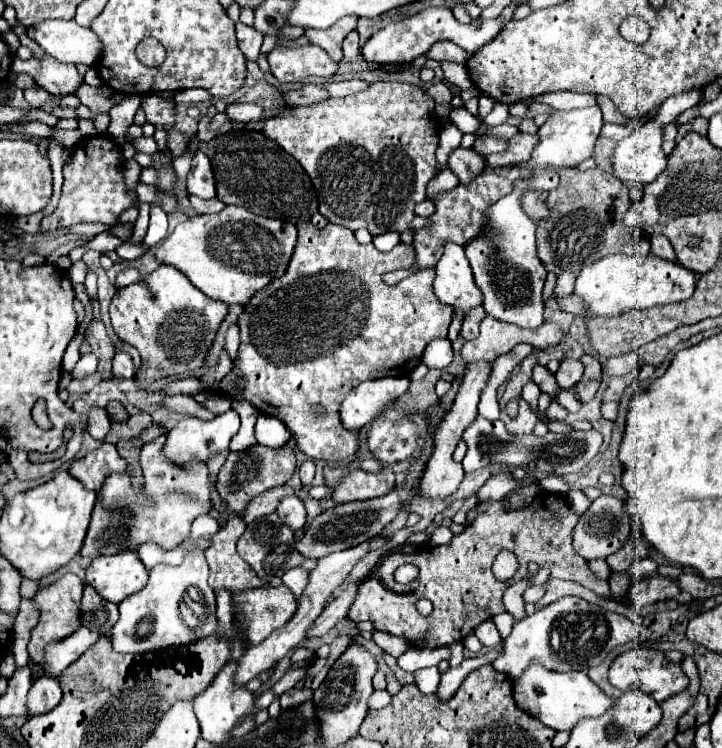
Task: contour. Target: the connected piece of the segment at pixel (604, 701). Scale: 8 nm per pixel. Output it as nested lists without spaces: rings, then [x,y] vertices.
[[[531,664],[521,678],[513,682],[515,702],[533,718],[553,730],[573,730],[583,718],[597,718],[607,712],[615,700],[609,698],[585,672],[549,672],[541,664]]]

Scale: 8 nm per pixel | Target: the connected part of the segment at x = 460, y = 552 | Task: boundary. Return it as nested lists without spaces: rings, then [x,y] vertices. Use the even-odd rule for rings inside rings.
[[[541,490],[529,504],[517,510],[507,510],[501,500],[487,500],[475,506],[477,518],[457,536],[451,538],[449,544],[423,548],[413,554],[389,554],[371,576],[363,580],[359,592],[349,608],[349,618],[353,622],[369,620],[375,630],[389,632],[395,636],[403,636],[409,640],[413,648],[439,648],[449,646],[465,636],[469,636],[481,622],[491,620],[493,616],[505,612],[503,592],[527,578],[527,564],[537,562],[539,568],[549,566],[551,576],[559,580],[573,580],[597,596],[609,596],[609,582],[597,580],[593,572],[589,572],[587,560],[581,558],[571,546],[571,532],[579,520],[565,502],[565,496],[557,496]],[[501,550],[509,550],[517,556],[519,568],[513,578],[499,582],[493,576],[493,560]],[[403,564],[415,564],[419,574],[409,584],[399,584],[393,574]],[[417,600],[431,600],[433,612],[429,616],[421,616],[415,608]]]

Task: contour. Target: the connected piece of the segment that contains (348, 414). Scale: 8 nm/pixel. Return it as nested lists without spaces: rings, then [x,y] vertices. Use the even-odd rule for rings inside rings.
[[[379,378],[361,382],[357,388],[349,392],[345,402],[341,404],[341,422],[349,430],[359,430],[367,422],[371,422],[385,404],[401,398],[409,388],[409,378]]]

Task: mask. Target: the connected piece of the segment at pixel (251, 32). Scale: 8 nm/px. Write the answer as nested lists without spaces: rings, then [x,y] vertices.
[[[237,22],[235,28],[237,28],[237,46],[243,52],[245,60],[257,62],[259,50],[261,50],[261,42],[263,42],[263,34],[259,34],[255,28],[245,26],[241,22]]]

